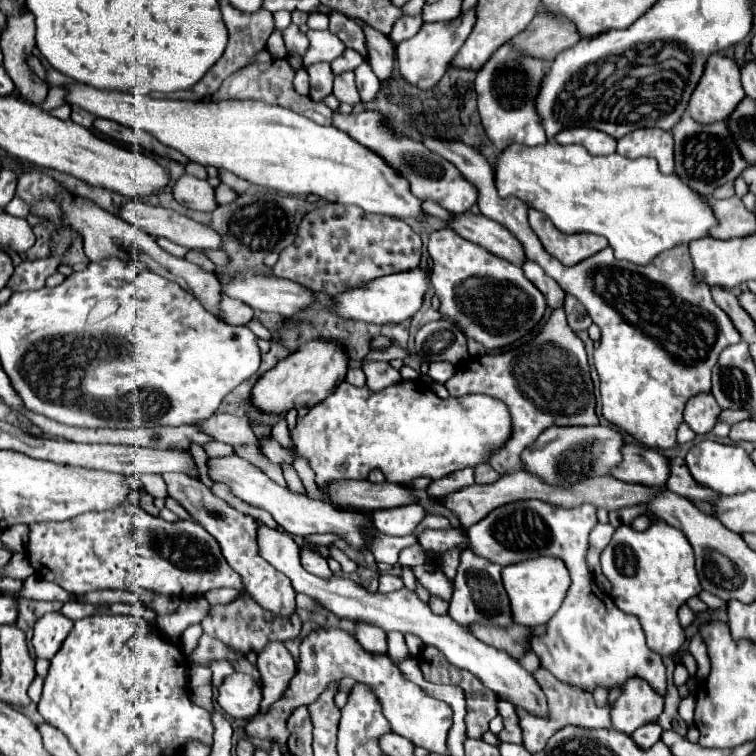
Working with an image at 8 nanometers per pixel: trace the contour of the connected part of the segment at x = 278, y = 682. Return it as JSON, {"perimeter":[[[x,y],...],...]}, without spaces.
{"perimeter":[[[270,642],[270,646],[266,646],[262,654],[258,654],[256,668],[260,672],[260,682],[262,682],[263,698],[260,703],[260,712],[266,712],[280,699],[290,678],[296,674],[296,662],[284,644]]]}

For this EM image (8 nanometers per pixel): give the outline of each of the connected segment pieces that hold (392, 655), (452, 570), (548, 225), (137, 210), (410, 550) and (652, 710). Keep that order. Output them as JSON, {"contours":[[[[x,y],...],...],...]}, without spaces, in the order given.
{"contours":[[[[388,634],[388,658],[398,664],[402,660],[406,660],[410,654],[408,654],[408,648],[406,648],[406,642],[404,642],[404,634]]],[[[454,548],[454,550],[448,550],[446,554],[442,554],[442,572],[446,574],[446,578],[451,582],[454,580],[454,574],[456,574],[456,568],[458,568],[458,558],[460,558],[460,548]]],[[[530,208],[528,212],[528,222],[530,228],[536,232],[540,238],[544,250],[558,258],[566,266],[574,266],[600,250],[608,246],[606,238],[598,234],[564,234],[560,232],[544,214],[538,214],[538,210]]],[[[128,200],[124,206],[118,208],[116,216],[122,218],[124,222],[130,222],[138,230],[142,230],[154,238],[170,238],[172,242],[186,246],[190,250],[204,250],[204,248],[218,248],[220,246],[220,238],[218,238],[218,234],[214,234],[214,230],[210,230],[208,226],[204,226],[200,222],[190,220],[188,216],[184,216],[176,210],[168,210],[162,206],[150,206],[140,200]]],[[[414,544],[414,546],[408,546],[400,552],[400,564],[408,564],[408,566],[418,566],[418,564],[424,564],[426,562],[426,554],[422,550],[420,544]]],[[[630,680],[610,710],[610,728],[632,736],[632,732],[648,722],[654,722],[664,710],[664,698],[654,696],[642,680]]]]}

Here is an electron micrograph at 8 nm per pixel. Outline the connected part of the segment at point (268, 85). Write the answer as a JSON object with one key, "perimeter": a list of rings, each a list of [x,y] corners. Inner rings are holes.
{"perimeter":[[[272,60],[268,64],[254,64],[254,66],[248,66],[246,70],[238,70],[234,74],[230,74],[230,78],[224,80],[220,90],[216,94],[212,94],[212,100],[232,100],[232,98],[246,100],[246,98],[250,98],[250,100],[262,100],[262,102],[270,102],[270,104],[282,104],[284,108],[298,110],[298,114],[314,120],[316,124],[330,126],[332,110],[326,104],[310,102],[308,96],[294,94],[292,78],[294,78],[294,70],[290,68],[288,60]]]}

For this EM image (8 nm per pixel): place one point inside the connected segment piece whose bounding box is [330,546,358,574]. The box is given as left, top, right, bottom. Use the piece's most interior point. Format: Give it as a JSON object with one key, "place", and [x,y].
{"place":[348,566]}

